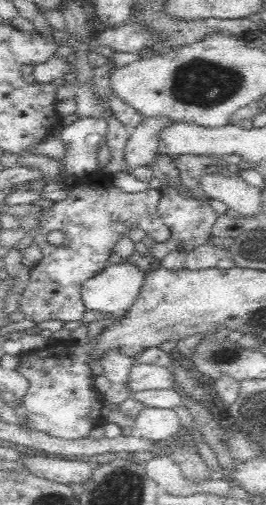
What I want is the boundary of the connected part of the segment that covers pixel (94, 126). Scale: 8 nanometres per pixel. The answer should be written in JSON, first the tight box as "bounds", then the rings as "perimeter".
{"bounds":[59,118,106,177],"perimeter":[[[79,118],[72,124],[61,125],[59,138],[66,151],[60,167],[73,177],[83,177],[96,172],[99,164],[96,148],[105,142],[106,124],[97,118]]]}

